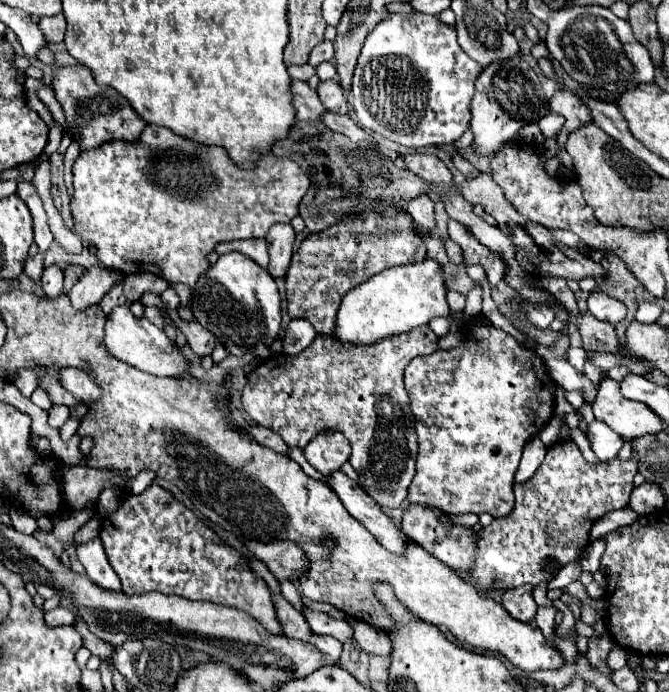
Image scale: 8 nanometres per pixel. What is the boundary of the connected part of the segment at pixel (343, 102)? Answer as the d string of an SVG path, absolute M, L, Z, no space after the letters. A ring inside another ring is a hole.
M321 81L317 93L329 111L339 113L339 115L347 115L349 103L347 103L347 97L343 93L343 87L337 81Z

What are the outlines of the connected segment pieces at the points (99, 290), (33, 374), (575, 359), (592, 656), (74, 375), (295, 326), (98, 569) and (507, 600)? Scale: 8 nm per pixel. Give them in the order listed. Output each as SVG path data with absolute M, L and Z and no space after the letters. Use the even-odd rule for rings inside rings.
M99 265L95 267L89 267L89 279L83 281L83 277L79 279L81 283L85 283L81 289L83 293L79 293L79 281L73 285L73 289L67 293L71 303L75 305L75 309L87 309L91 305L97 305L117 283L121 283L125 279L123 273L119 271L109 271L109 269L103 269ZM81 303L81 307L79 307Z
M41 367L21 369L13 379L13 384L25 396L30 398L38 387L39 378L44 371Z
M571 347L569 349L569 353L567 353L567 359L569 359L569 363L579 371L579 373L583 373L583 365L585 365L585 355L587 355L587 351L585 349L575 349L575 347Z
M604 635L601 637L591 637L588 640L588 651L586 657L589 661L595 665L602 673L607 673L607 675L613 675L614 671L609 669L606 658L610 653L611 649L616 646L613 643L613 639L609 635Z
M61 369L61 385L75 397L79 397L83 403L95 401L101 393L99 385L79 369Z
M293 319L283 335L283 353L297 355L303 349L307 349L315 337L317 337L317 333L309 321Z
M93 539L87 545L77 545L77 543L73 543L73 545L77 547L77 555L87 571L87 577L95 585L99 585L101 589L107 589L107 591L121 591L121 581L119 581L117 573L111 569L111 565L105 557L103 543L99 539Z
M521 585L521 587L515 587L515 589L511 589L507 595L501 597L503 607L505 607L515 619L521 619L521 621L525 621L525 623L533 621L533 619L535 619L535 613L537 613L537 603L533 601L531 591L533 591L531 585Z

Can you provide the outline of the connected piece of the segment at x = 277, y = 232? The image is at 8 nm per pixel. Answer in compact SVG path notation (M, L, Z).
M273 225L267 233L269 245L269 267L267 271L273 277L285 277L291 257L293 257L295 231L291 225Z

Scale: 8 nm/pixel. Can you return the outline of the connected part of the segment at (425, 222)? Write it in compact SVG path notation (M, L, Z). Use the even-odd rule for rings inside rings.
M421 193L417 197L413 197L407 203L407 213L413 217L413 221L425 229L431 229L435 225L435 215L433 215L433 201L429 199L429 195Z

